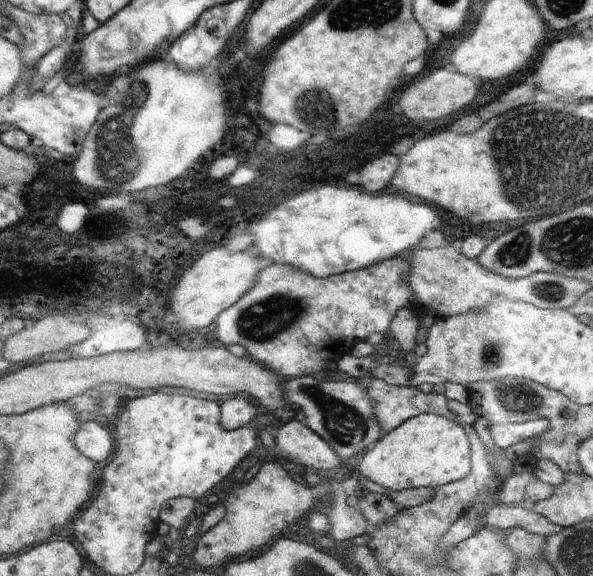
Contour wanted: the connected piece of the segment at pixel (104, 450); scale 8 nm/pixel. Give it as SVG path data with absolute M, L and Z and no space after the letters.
M100 421L86 422L78 434L80 436L75 436L76 444L80 444L80 452L84 452L84 456L92 456L96 462L102 462L110 456L114 446L112 436L104 426L100 426Z

